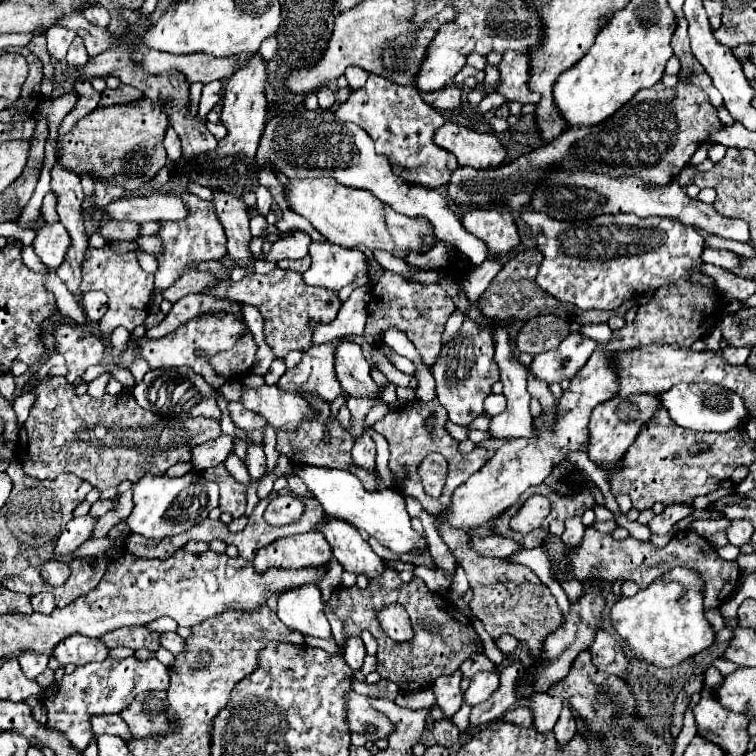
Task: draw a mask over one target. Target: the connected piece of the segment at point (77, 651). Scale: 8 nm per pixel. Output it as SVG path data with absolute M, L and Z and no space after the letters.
M74 635L66 641L60 641L54 649L56 659L60 665L86 665L92 661L104 661L108 657L110 649L102 645L100 639L90 639L86 635Z

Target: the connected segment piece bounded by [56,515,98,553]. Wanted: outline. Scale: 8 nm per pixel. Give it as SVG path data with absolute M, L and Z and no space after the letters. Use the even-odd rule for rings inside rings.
M92 515L72 519L56 543L56 553L70 553L70 551L78 549L78 545L82 545L84 541L88 541L92 537L96 521L98 521L98 517L92 517Z

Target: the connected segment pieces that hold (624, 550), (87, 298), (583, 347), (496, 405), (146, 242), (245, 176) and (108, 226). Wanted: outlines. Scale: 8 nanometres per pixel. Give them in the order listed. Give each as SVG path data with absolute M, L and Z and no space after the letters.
M588 527L584 533L584 541L578 549L574 549L572 557L570 553L564 555L564 543L560 541L560 537L546 537L546 547L548 553L552 557L552 573L556 569L564 569L566 565L570 565L574 577L578 581L604 581L604 583L612 583L616 579L622 581L634 581L638 583L640 589L646 589L656 577L662 577L666 571L670 571L672 567L680 565L680 567L690 567L694 571L698 571L702 575L702 579L706 581L704 585L704 607L712 609L718 607L722 601L726 601L726 597L730 597L730 593L736 589L738 577L740 577L740 569L736 561L724 561L716 549L700 535L696 535L692 529L678 531L666 547L656 547L650 541L638 541L634 537L626 537L622 541L614 539L612 535L604 535L600 531L596 531L594 527Z
M88 291L82 295L82 309L86 313L86 317L94 323L98 323L106 309L108 309L108 297L102 291Z
M570 333L558 349L536 355L530 367L540 381L562 383L564 379L572 379L586 365L596 345L598 343L594 339Z
M491 393L490 397L484 401L484 405L486 405L488 417L494 417L494 415L498 415L506 409L507 399L503 394Z
M156 235L156 237L140 237L138 239L138 245L140 247L144 247L144 251L146 253L150 253L150 255L158 255L158 253L162 253L162 239Z
M254 55L246 65L242 65L228 81L224 87L224 101L222 101L222 113L220 113L220 121L224 123L224 127L228 129L226 137L218 141L218 149L206 153L206 165L190 165L190 161L176 161L176 167L170 175L170 191L174 193L186 193L186 185L188 181L198 183L202 187L208 189L226 189L226 193L234 193L236 197L244 197L244 193L248 191L256 191L260 185L268 187L274 201L282 207L286 221L278 221L276 227L278 231L306 231L314 241L324 241L324 237L310 225L310 221L306 221L304 217L300 217L298 213L294 213L292 209L288 209L286 205L286 197L284 197L284 187L280 183L280 179L276 177L274 169L270 167L258 167L256 163L256 151L260 145L260 137L264 133L266 127L266 113L268 113L268 101L264 97L264 87L266 87L266 61L260 55Z
M106 221L100 225L100 231L108 241L136 241L140 237L140 225L132 221Z

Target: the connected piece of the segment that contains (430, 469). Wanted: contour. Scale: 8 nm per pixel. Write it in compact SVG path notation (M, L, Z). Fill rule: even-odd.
M430 453L426 455L426 459L422 461L420 469L418 469L422 483L424 483L424 491L432 497L440 497L444 483L446 483L446 473L448 473L448 461L438 455L438 453Z

